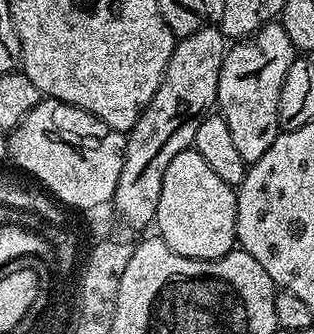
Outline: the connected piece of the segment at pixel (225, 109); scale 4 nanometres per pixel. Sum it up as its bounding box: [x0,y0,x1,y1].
[216,23,298,163]

